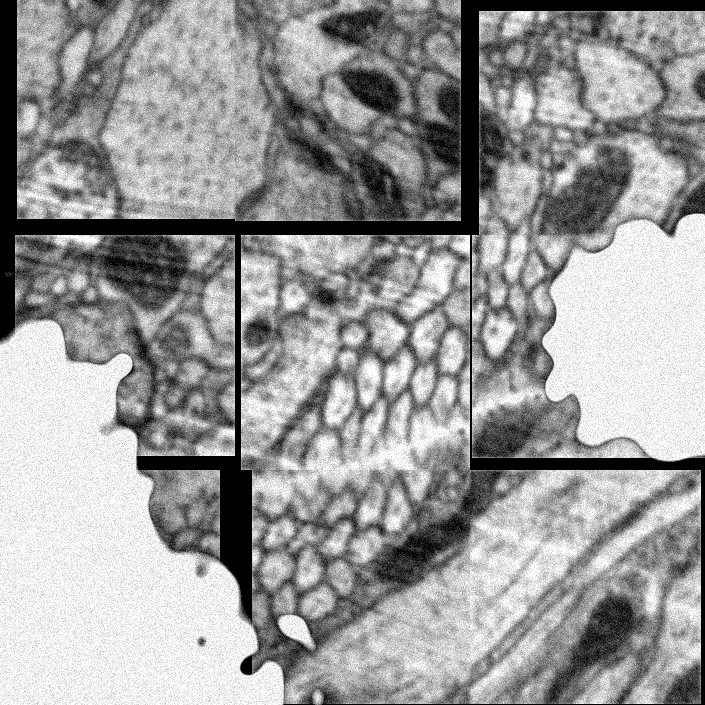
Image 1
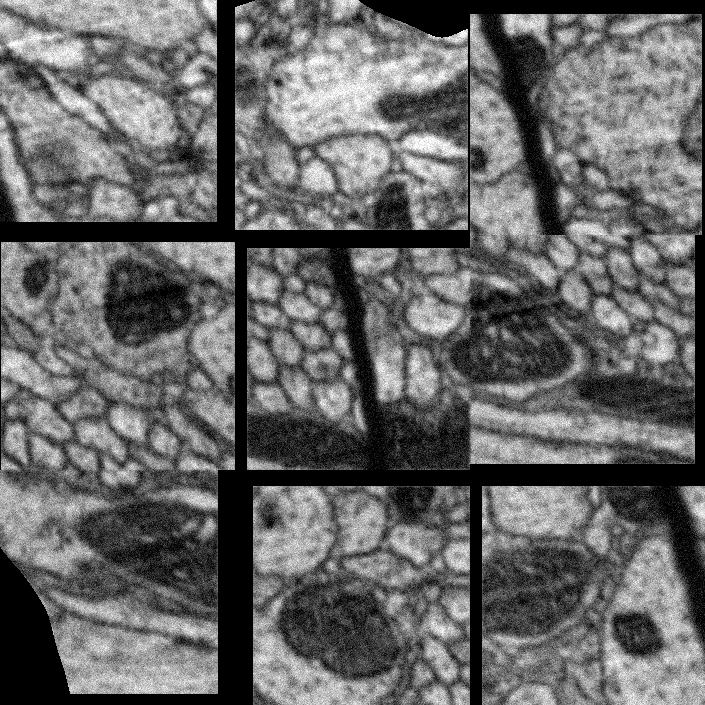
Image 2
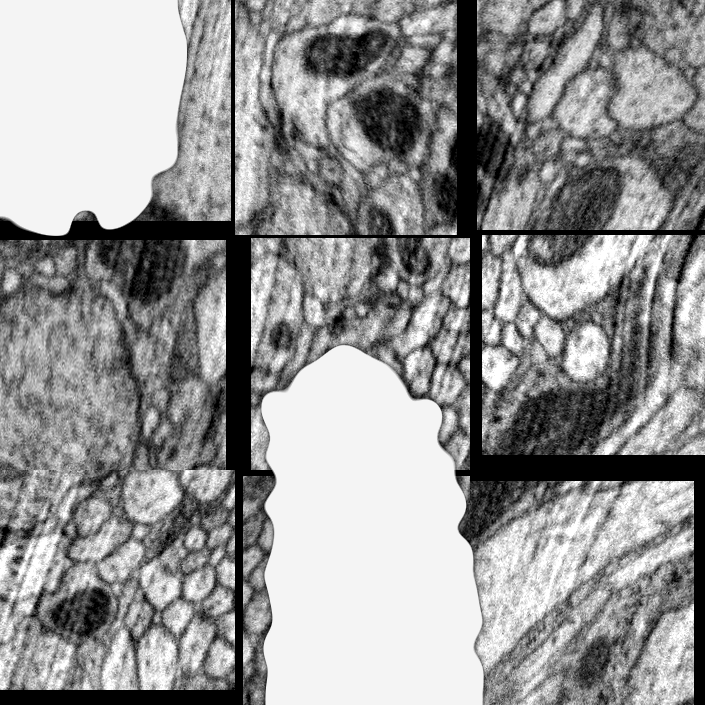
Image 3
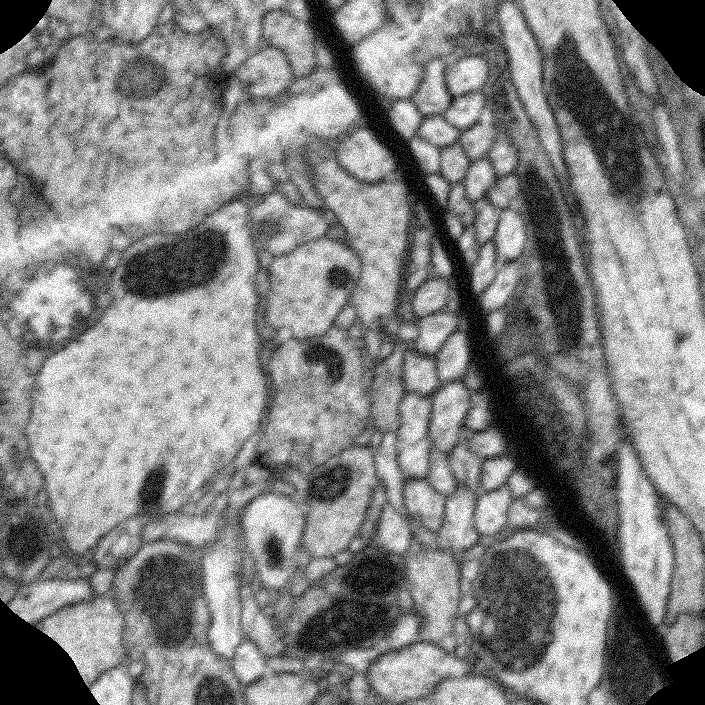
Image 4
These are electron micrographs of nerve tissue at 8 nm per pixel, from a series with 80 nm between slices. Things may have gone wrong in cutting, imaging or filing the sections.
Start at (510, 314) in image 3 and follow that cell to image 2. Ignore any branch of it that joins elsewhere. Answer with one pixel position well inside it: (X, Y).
(436, 653)

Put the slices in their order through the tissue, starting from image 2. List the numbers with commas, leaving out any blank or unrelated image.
2, 4, 1, 3

